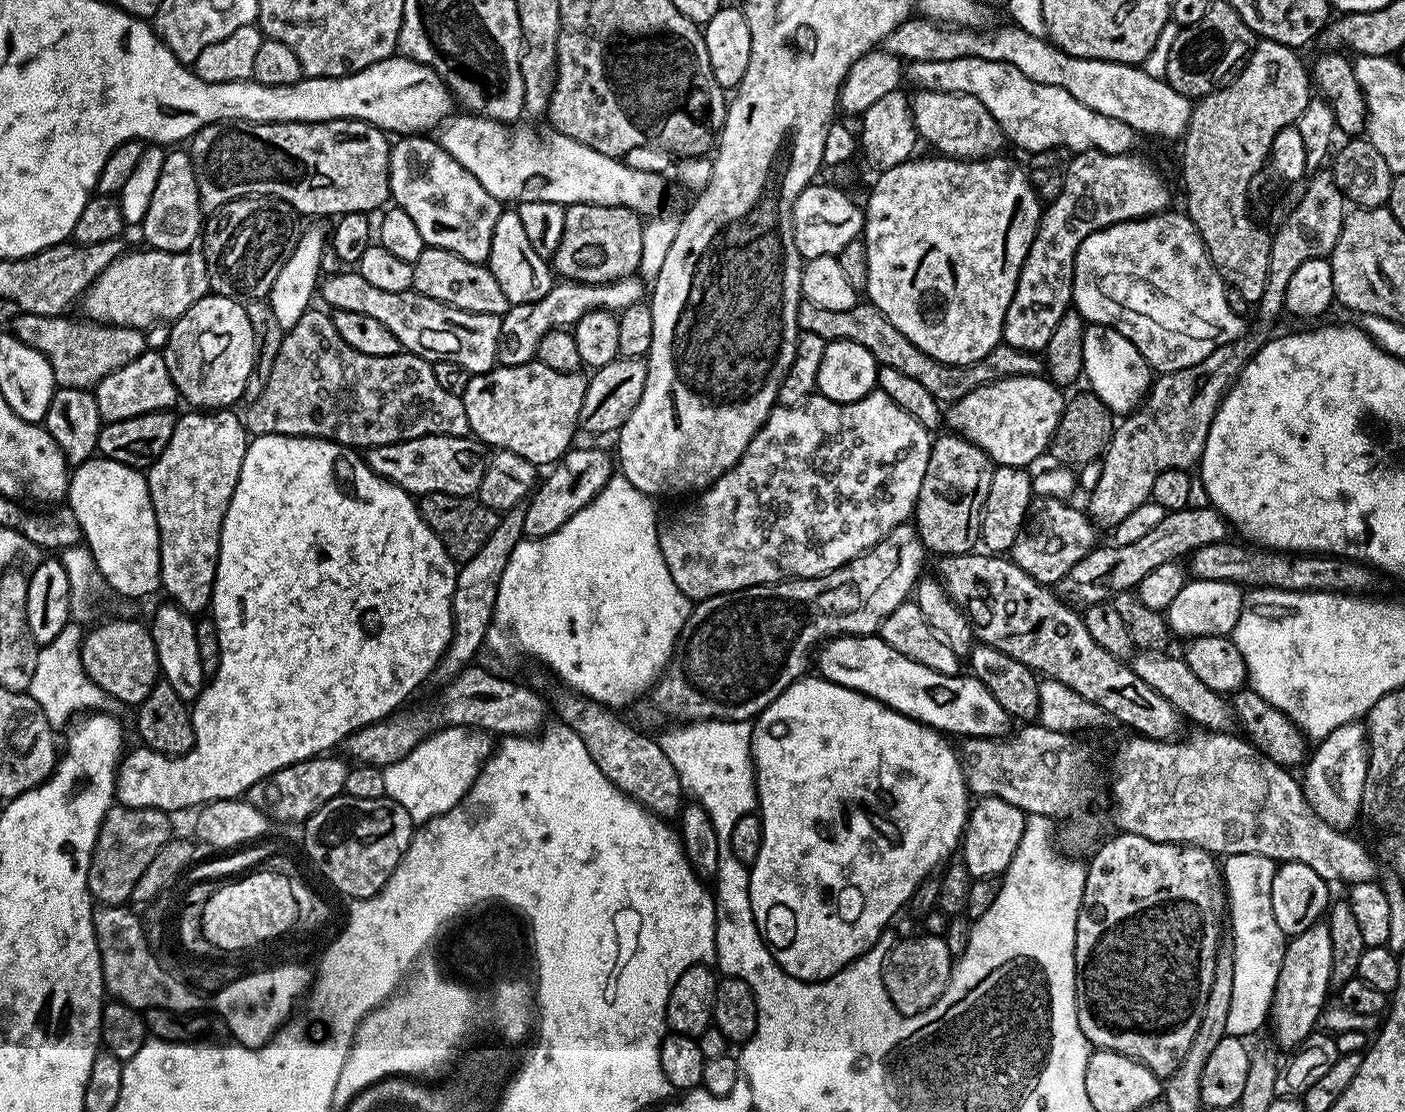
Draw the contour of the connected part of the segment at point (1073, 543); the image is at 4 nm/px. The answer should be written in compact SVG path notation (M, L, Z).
M1049 499L1040 512L1040 525L1036 532L1029 531L1022 534L1014 542L1010 553L1010 559L1015 562L1030 578L1034 578L1038 583L1045 586L1056 586L1086 554L1090 554L1092 549L1097 547L1096 540L1097 525L1094 523L1087 511L1071 508L1071 503L1063 500Z

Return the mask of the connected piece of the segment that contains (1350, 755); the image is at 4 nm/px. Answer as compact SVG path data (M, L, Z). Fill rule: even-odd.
M1357 722L1330 730L1326 738L1315 745L1310 759L1303 765L1302 787L1306 802L1330 826L1341 830L1351 829L1351 824L1362 814L1366 770L1368 769L1368 730Z

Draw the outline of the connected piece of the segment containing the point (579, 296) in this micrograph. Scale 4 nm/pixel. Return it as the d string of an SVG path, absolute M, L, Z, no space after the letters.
M636 274L611 280L608 284L579 284L577 280L553 283L552 289L538 302L511 305L500 317L496 363L500 366L528 364L536 359L538 342L542 342L542 338L555 328L571 329L584 314L590 314L599 308L617 314L625 312L630 306L641 303L645 296L645 281Z

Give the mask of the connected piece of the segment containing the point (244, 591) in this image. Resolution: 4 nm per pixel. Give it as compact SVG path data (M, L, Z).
M257 436L249 439L246 458L242 458L242 470L238 474L238 486L234 486L234 498L230 498L230 506L226 510L226 518L222 522L220 531L220 557L216 567L216 580L212 583L212 602L210 605L210 619L216 623L218 630L218 642L220 643L220 665L213 676L205 683L200 697L191 705L192 725L196 741L190 751L182 756L167 756L164 752L155 752L152 748L136 746L132 753L129 751L126 758L121 759L120 766L116 770L116 800L119 803L130 806L131 808L157 808L169 814L175 814L179 810L180 804L196 804L203 806L211 804L213 800L235 800L243 797L254 782L290 766L294 762L302 762L310 759L311 756L322 756L333 751L335 746L343 745L344 740L351 732L364 728L367 724L377 724L378 721L386 716L393 715L401 707L400 704L416 687L427 681L434 666L442 658L442 654L448 649L448 643L452 637L452 595L456 585L456 574L458 571L457 561L452 559L452 555L444 549L444 544L426 526L426 522L420 516L420 509L417 501L408 493L403 492L396 484L390 483L386 478L376 476L370 470L367 459L358 454L357 449L346 445L337 444L335 440L325 440L319 436Z

